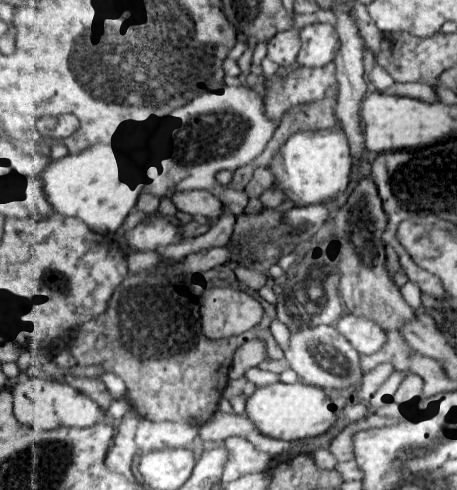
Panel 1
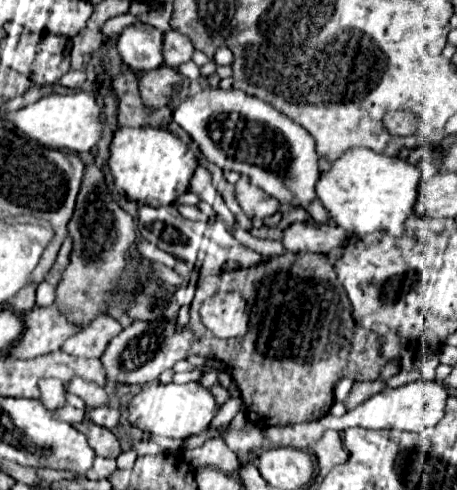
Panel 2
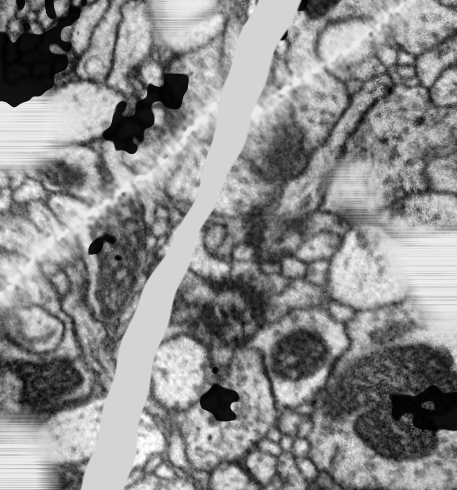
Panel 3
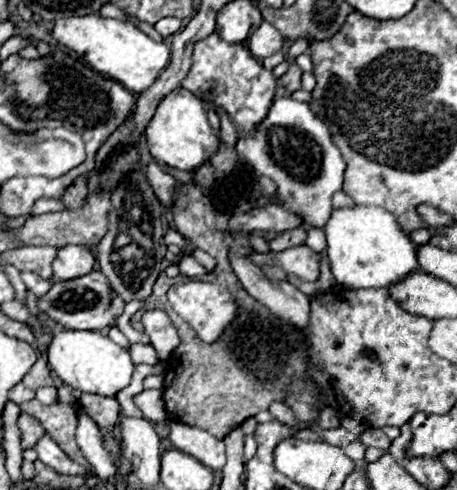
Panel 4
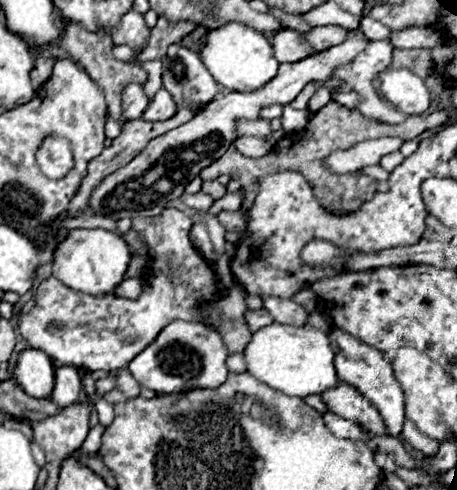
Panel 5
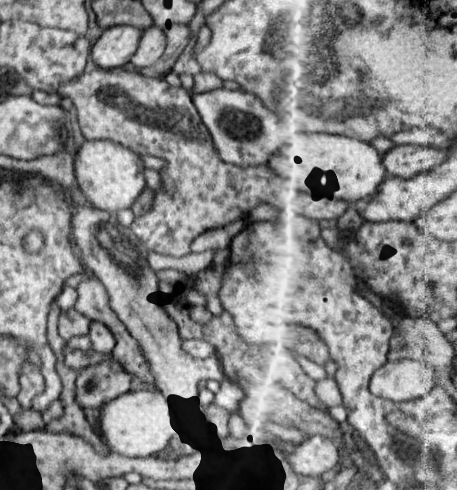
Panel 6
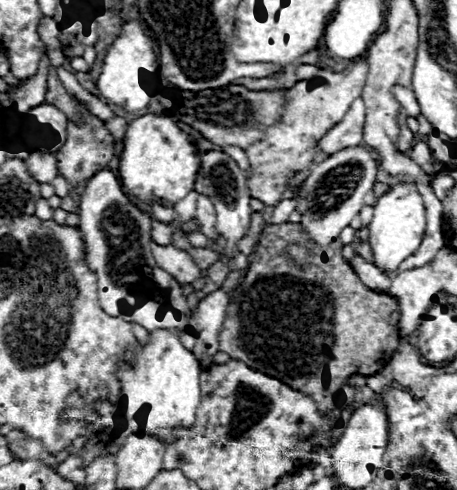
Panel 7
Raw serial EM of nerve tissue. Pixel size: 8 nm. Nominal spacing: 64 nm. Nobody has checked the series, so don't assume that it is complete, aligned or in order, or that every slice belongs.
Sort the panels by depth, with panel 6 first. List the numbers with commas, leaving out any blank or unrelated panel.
6, 5, 3, 4, 1, 2, 7

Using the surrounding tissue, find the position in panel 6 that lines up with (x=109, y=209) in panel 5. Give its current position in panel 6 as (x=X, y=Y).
(x=106, y=226)

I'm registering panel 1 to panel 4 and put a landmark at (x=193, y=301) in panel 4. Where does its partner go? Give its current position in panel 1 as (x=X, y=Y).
(x=233, y=311)

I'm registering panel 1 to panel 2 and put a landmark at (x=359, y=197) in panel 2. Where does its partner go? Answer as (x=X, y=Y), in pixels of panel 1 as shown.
(x=97, y=197)

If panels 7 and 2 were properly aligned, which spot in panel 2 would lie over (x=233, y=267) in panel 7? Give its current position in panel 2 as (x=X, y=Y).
(x=249, y=254)

